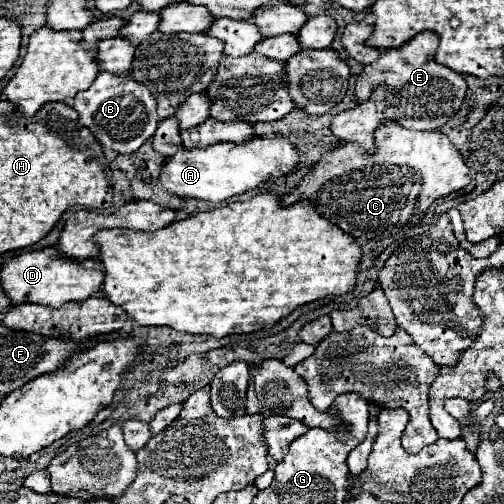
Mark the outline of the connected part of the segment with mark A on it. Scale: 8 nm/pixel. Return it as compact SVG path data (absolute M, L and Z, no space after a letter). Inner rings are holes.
M253 137L243 143L215 143L205 149L179 149L163 163L159 179L163 183L163 189L177 197L221 203L233 195L255 189L261 181L285 175L301 161L303 157L287 139Z

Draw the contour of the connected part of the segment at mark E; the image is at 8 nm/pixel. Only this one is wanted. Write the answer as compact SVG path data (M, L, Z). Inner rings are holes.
M421 31L407 43L395 49L387 49L381 57L365 65L363 71L357 75L355 81L355 97L357 101L367 101L369 93L375 85L387 87L387 107L385 107L385 121L395 121L407 129L417 131L433 131L443 127L461 107L467 85L461 73L435 63L433 55L437 51L439 37L433 31Z

